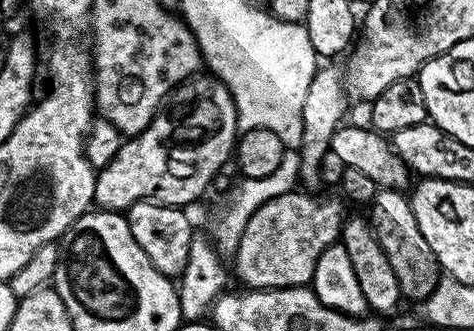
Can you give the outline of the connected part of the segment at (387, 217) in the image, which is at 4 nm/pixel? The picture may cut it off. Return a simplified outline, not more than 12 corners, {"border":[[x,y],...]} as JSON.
{"border":[[378,189],[374,236],[406,299],[435,292],[439,267],[408,197]]}

